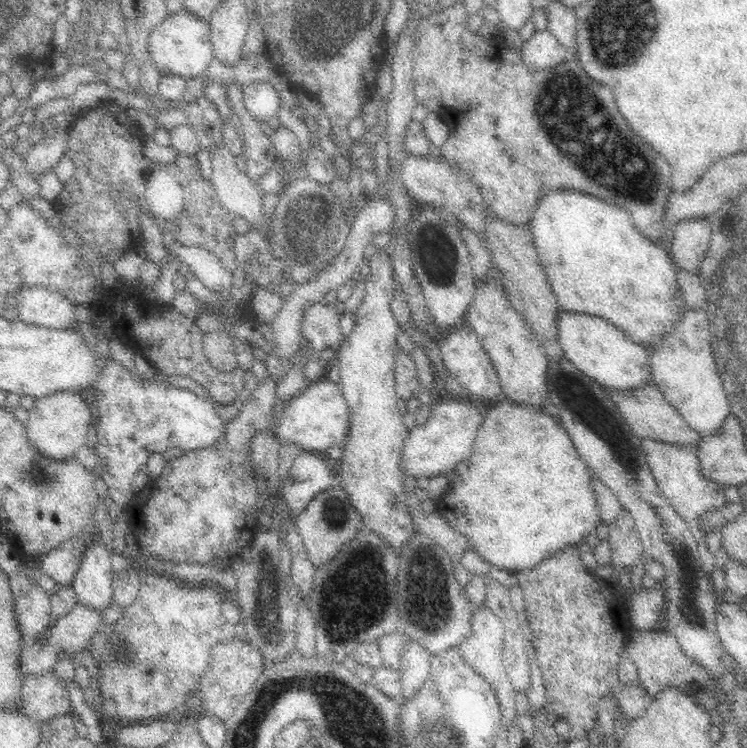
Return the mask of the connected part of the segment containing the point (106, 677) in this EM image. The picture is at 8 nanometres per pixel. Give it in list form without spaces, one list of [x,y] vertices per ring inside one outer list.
[[[159,572],[159,576],[156,574],[148,575],[142,574],[139,575],[140,586],[136,595],[136,598],[130,603],[130,606],[123,610],[123,619],[117,624],[117,626],[104,627],[100,626],[94,640],[90,644],[90,650],[94,654],[95,658],[99,660],[100,663],[100,676],[99,683],[101,684],[101,689],[103,696],[105,698],[112,698],[117,706],[117,715],[119,721],[128,721],[129,723],[139,722],[139,721],[150,721],[151,719],[161,719],[166,717],[171,710],[174,708],[180,708],[181,706],[186,706],[186,701],[190,694],[198,694],[199,684],[202,680],[202,676],[206,674],[206,670],[210,668],[210,662],[212,662],[212,650],[218,646],[224,646],[226,642],[232,642],[235,637],[239,636],[240,629],[236,628],[234,625],[224,617],[224,600],[226,595],[221,592],[220,588],[212,588],[212,583],[206,582],[206,588],[200,588],[198,586],[194,587],[190,583],[180,583],[180,586],[175,582],[172,582],[172,577],[169,577],[166,574]]]

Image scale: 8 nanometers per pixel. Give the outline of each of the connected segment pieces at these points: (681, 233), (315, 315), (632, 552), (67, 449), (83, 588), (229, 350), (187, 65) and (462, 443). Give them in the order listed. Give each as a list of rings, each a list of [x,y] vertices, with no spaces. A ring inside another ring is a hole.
[[[712,217],[682,221],[674,228],[676,236],[668,248],[679,270],[699,272],[712,238]]]
[[[323,304],[318,310],[311,311],[305,319],[305,340],[315,353],[332,350],[338,356],[345,336],[342,334],[338,306]]]
[[[622,507],[617,518],[608,526],[608,534],[604,539],[609,542],[612,562],[620,567],[632,566],[643,553],[643,546],[628,509]]]
[[[60,391],[51,396],[38,399],[34,408],[29,410],[25,421],[28,439],[34,450],[55,460],[64,460],[75,454],[88,442],[90,428],[95,426],[96,414],[90,395],[75,391]]]
[[[100,540],[88,548],[84,562],[72,584],[75,601],[98,615],[114,606],[112,560]]]
[[[224,330],[204,335],[203,343],[204,353],[214,369],[228,372],[238,366],[232,339],[230,334],[224,333]]]
[[[186,9],[171,13],[152,34],[150,34],[150,57],[164,76],[182,77],[192,80],[204,76],[213,56],[213,44],[210,38],[210,23],[208,19],[200,18]]]
[[[436,399],[429,409],[429,417],[422,425],[415,425],[409,431],[409,436],[404,444],[403,466],[407,468],[409,475],[416,478],[435,478],[439,475],[452,473],[460,464],[468,461],[474,440],[478,436],[480,426],[484,422],[485,413],[480,411],[471,402],[459,399]]]

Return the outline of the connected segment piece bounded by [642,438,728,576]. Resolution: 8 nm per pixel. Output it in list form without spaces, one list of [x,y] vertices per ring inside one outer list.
[[[642,439],[642,449],[646,451],[646,461],[650,471],[656,479],[660,494],[674,507],[674,510],[682,517],[689,526],[690,532],[697,543],[699,563],[701,569],[707,575],[714,574],[718,569],[716,566],[715,552],[708,547],[707,537],[710,530],[706,531],[700,526],[700,520],[704,514],[722,510],[727,505],[725,496],[725,485],[720,485],[703,474],[697,453],[685,446],[672,446],[666,442],[658,442],[654,439]]]

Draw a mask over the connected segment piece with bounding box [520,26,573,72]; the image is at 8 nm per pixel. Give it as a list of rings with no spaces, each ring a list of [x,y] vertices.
[[[542,30],[534,32],[534,36],[524,42],[520,56],[523,58],[526,70],[530,72],[542,72],[552,70],[557,66],[562,66],[562,63],[567,62],[573,58],[573,54],[568,52],[556,39],[549,30]]]

